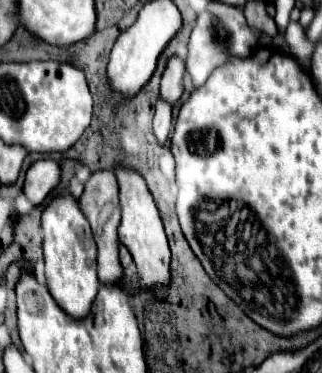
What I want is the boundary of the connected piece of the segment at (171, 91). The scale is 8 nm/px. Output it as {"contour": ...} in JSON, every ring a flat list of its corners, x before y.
{"contour":[[171,57,161,79,161,99,175,107,183,95,183,75,185,63,181,57]]}

